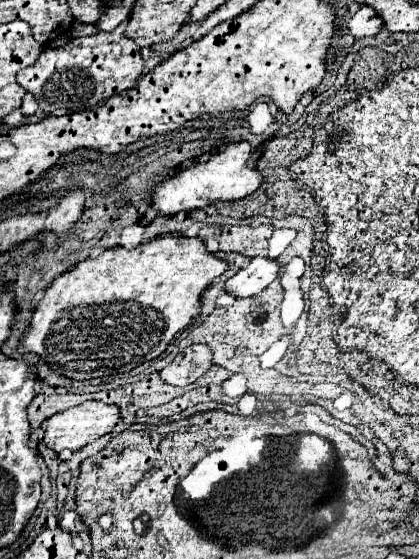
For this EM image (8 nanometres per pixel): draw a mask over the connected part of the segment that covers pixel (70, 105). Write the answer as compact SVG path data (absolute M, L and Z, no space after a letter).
M122 22L114 32L80 36L72 38L60 48L46 48L30 68L20 70L20 86L36 96L40 110L48 116L64 116L88 110L114 94L126 92L136 84L136 78L144 68L140 46L124 36L126 26L128 24Z

